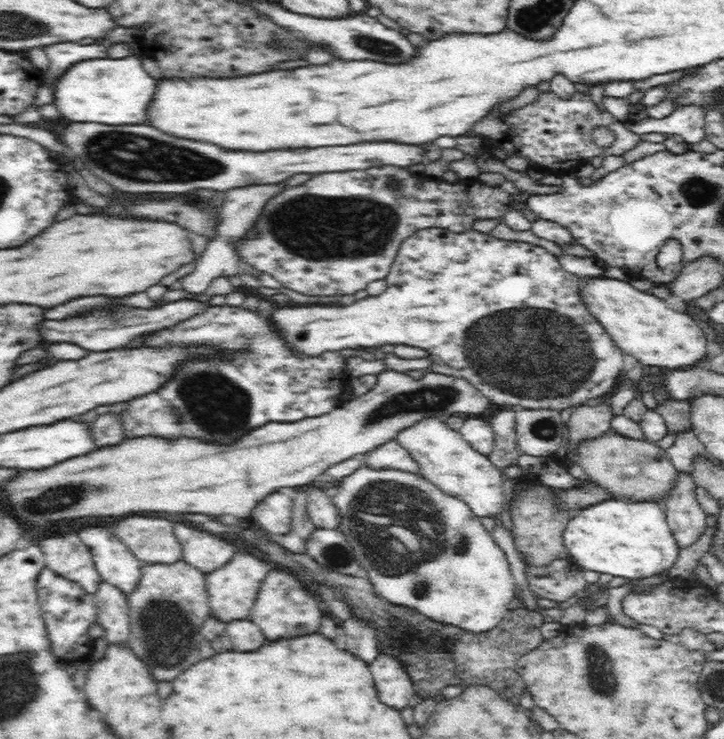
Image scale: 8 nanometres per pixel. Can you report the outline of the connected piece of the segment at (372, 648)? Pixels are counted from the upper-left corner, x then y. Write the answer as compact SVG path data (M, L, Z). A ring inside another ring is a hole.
M355 616L344 620L342 628L344 628L346 650L370 664L376 658L378 650L380 650L378 648L380 640L377 638L375 628L371 624L365 624L363 620L359 620Z

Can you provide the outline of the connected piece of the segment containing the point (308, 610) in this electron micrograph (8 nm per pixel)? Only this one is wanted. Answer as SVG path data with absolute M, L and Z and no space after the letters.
M270 570L250 608L249 619L258 625L268 641L276 641L286 636L304 636L318 632L323 613L322 604L314 591L308 589L296 576L282 570Z

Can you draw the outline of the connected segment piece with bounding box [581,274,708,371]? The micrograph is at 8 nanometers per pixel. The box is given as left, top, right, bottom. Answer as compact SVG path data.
M588 276L582 278L581 300L587 311L612 338L622 352L634 356L646 368L677 371L688 369L706 357L707 337L699 321L686 313L676 312L666 302L646 291L640 291L623 281L609 276Z

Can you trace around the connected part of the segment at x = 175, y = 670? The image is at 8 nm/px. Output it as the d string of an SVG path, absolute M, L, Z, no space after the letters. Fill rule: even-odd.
M184 559L172 562L170 565L141 565L141 578L132 593L127 594L130 607L130 636L127 644L134 654L145 663L151 676L156 680L174 680L180 672L190 668L194 662L206 658L202 656L206 650L204 644L196 644L202 624L211 616L208 591L205 584L205 573L195 568Z

